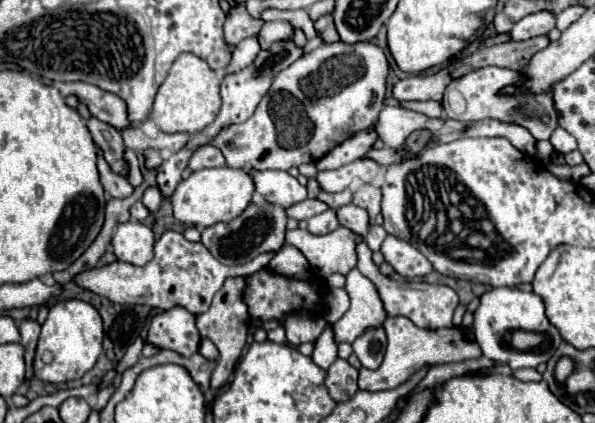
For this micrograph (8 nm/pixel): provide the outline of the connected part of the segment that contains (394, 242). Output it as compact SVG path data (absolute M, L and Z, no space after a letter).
M386 236L382 244L382 254L392 268L404 276L404 278L416 278L426 276L432 272L432 264L422 256L412 244L406 244L406 240L398 240L396 236Z

